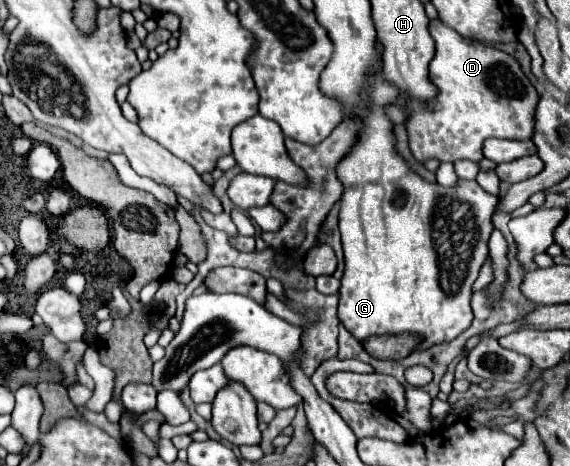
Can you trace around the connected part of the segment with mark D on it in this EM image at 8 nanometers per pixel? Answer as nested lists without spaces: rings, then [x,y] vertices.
[[[440,20],[430,22],[430,34],[436,42],[436,54],[430,62],[430,78],[440,88],[440,94],[430,108],[414,106],[414,116],[408,124],[410,150],[418,162],[436,158],[440,162],[482,160],[482,142],[486,138],[532,140],[534,108],[538,92],[524,76],[514,56],[476,40],[464,38]]]

